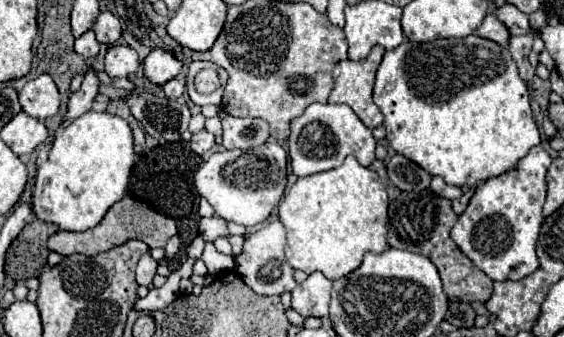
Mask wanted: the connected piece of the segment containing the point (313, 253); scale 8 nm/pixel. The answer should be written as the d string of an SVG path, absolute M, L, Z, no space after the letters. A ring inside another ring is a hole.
M354 155L330 171L300 177L282 197L278 215L286 227L286 261L304 273L320 271L328 279L340 279L360 267L366 251L382 253L386 243L388 195L378 173L362 167Z

